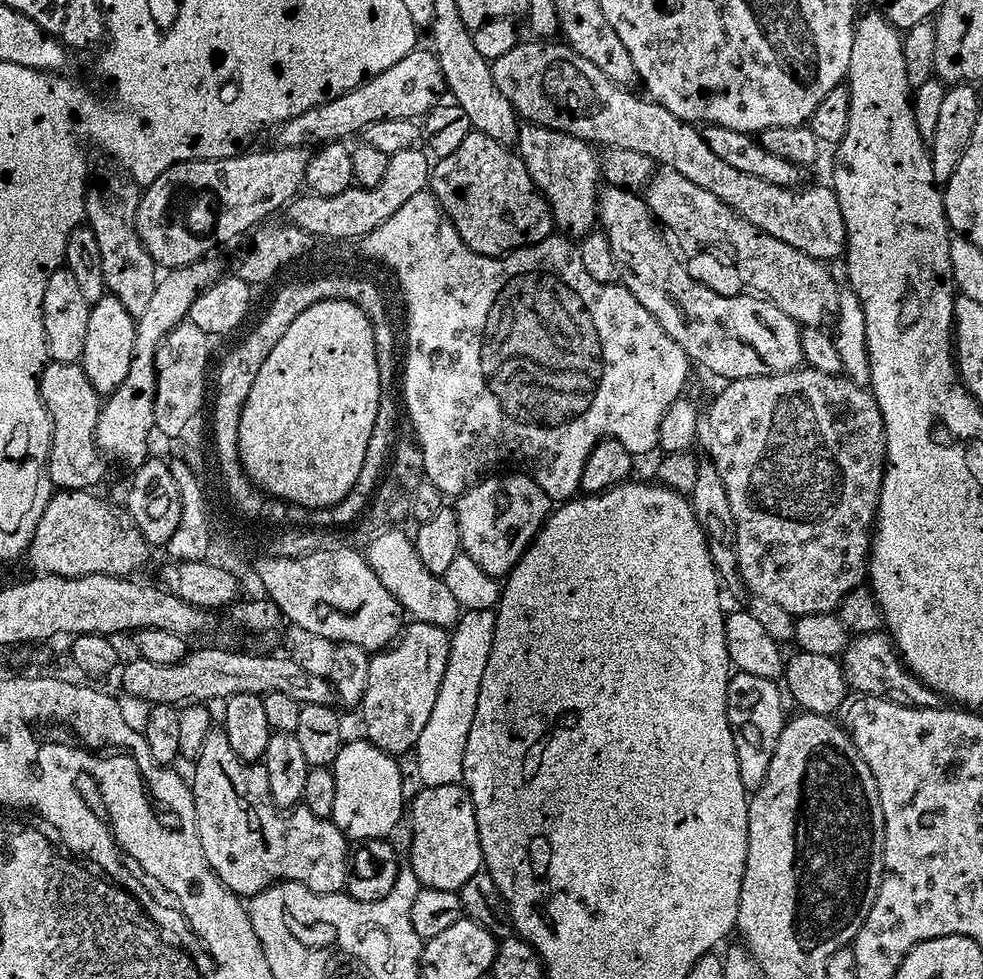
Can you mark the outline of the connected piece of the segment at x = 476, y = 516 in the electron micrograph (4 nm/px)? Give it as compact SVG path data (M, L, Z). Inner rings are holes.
M489 475L454 500L463 555L497 578L507 577L550 515L548 495L529 476L512 475Z

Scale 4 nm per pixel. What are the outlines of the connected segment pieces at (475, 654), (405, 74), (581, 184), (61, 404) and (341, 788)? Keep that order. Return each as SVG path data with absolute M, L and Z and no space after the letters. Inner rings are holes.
M493 609L464 610L456 621L448 638L446 674L442 674L442 686L430 714L428 730L418 738L414 749L416 772L423 787L446 786L464 779L464 751L470 722L474 722L474 710L478 702L478 690L482 674L486 674L486 662L494 642L496 614Z
M420 46L402 62L394 62L390 70L382 70L382 74L370 76L357 88L343 92L338 98L328 100L325 104L314 106L294 118L290 118L283 126L275 129L275 143L286 148L308 148L344 142L355 134L363 133L374 122L386 118L424 118L433 107L441 103L445 95L444 75L436 61L436 53L427 47Z
M521 123L515 147L536 189L552 211L552 223L565 237L583 238L597 223L596 197L601 183L598 152L587 140L555 132L541 124Z
M64 380L64 384L56 388L56 396L52 396L47 404L52 404L48 417L56 416L56 420L60 420L60 428L52 428L56 443L48 451L48 473L53 485L60 490L95 489L95 484L104 476L104 468L100 465L102 453L96 446L96 423L100 417L102 397L90 384L80 384L80 396L76 396L76 384ZM68 468L76 468L76 472L68 472Z
M366 738L349 739L341 744L338 758L330 766L334 774L334 810L331 821L352 842L382 840L391 837L396 823L406 812L404 780L400 777L397 757L389 756Z

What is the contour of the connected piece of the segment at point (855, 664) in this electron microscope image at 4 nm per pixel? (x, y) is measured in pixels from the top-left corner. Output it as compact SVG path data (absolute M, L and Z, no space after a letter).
M881 630L861 636L853 635L844 647L842 667L844 681L853 693L861 696L881 696L886 702L894 702L898 706L911 708L945 707L945 697L930 686L926 686L904 665L887 631Z

